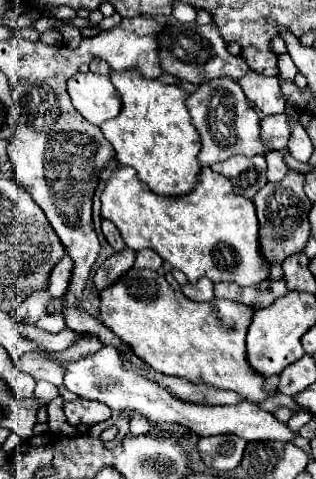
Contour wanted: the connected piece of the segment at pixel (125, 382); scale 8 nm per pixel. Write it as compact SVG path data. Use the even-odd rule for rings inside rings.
M102 346L102 350L80 358L76 362L62 364L64 368L64 386L74 392L80 398L86 400L98 400L106 406L110 406L112 416L107 424L117 425L119 428L116 437L105 443L106 448L112 450L120 444L122 438L129 432L129 421L121 415L124 408L136 410L142 416L146 416L150 422L170 422L170 424L180 424L194 432L196 436L216 436L216 434L238 434L240 438L254 442L254 440L280 440L280 442L292 442L296 436L294 432L288 430L286 424L278 422L274 414L260 410L252 402L240 402L234 406L200 406L200 404L188 404L180 402L170 390L164 390L158 382L150 380L148 376L126 370L122 364L120 354L112 346Z

